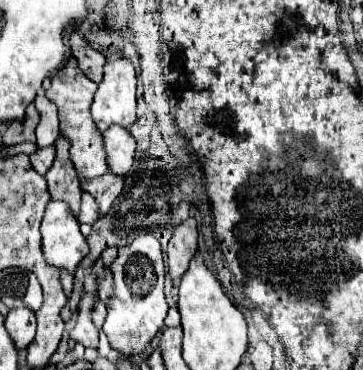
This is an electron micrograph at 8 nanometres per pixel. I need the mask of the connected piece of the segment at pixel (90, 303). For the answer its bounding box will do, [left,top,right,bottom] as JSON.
[71,290,99,348]

